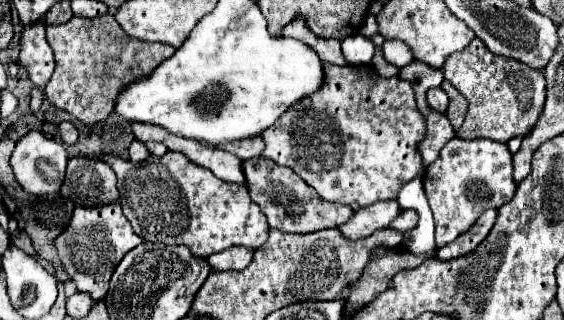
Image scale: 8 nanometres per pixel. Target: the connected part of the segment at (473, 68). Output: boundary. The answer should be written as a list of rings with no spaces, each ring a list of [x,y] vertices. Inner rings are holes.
[[[474,38],[468,48],[448,56],[442,72],[444,78],[468,100],[468,114],[462,128],[456,132],[456,136],[464,140],[490,138],[508,142],[514,136],[524,136],[536,124],[546,100],[546,82],[542,72],[536,72],[536,68],[528,68],[518,60],[490,52],[480,38]]]

